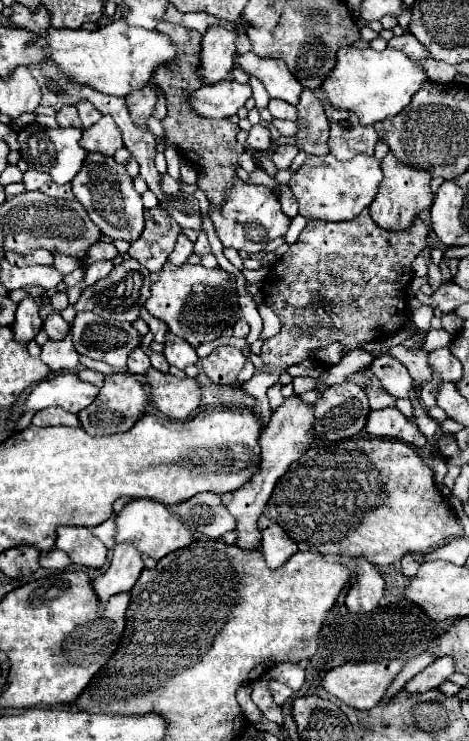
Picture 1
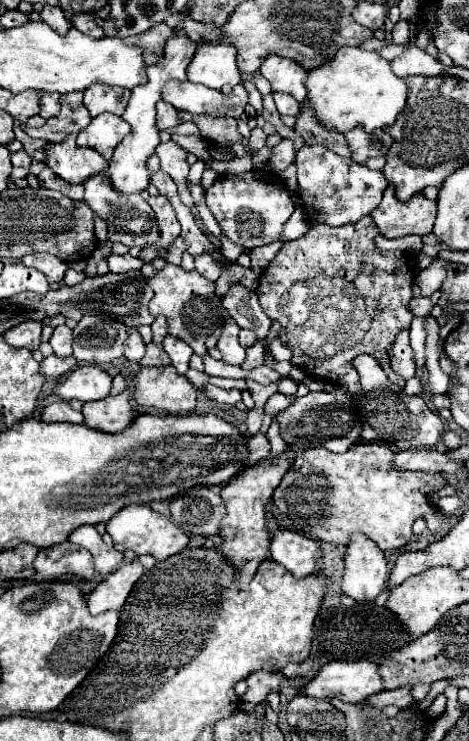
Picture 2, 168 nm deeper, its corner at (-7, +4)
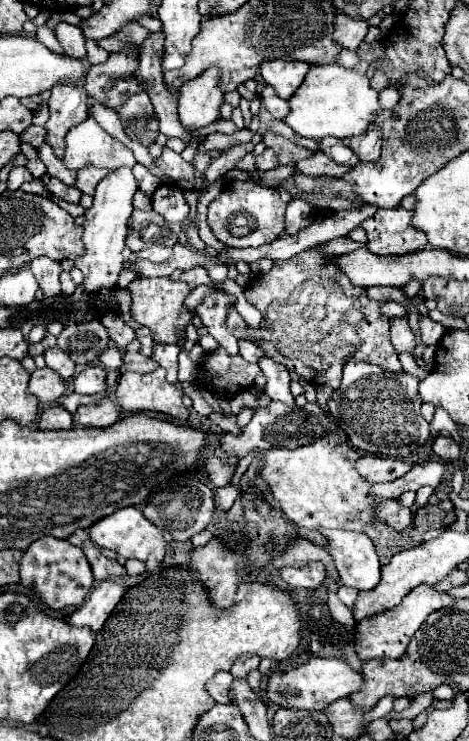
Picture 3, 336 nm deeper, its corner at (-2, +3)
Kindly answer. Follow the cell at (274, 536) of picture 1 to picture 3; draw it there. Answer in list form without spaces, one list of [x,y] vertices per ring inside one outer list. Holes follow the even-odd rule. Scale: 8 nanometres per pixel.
[[[311,562],[303,568],[283,568],[281,578],[287,582],[291,590],[315,590],[321,588],[325,582],[325,568],[321,562]]]

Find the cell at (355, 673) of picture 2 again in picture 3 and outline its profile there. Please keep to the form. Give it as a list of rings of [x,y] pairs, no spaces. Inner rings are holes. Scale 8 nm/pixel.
[[[309,658],[305,664],[287,670],[287,672],[273,672],[265,686],[265,696],[269,702],[291,708],[291,710],[323,710],[325,704],[331,704],[339,698],[347,698],[351,692],[361,688],[363,676],[351,670],[339,658]]]

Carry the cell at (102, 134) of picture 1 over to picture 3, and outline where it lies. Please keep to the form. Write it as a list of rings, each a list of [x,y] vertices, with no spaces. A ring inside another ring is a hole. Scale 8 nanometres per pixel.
[[[89,116],[85,122],[73,126],[71,132],[65,136],[65,156],[63,164],[69,170],[81,170],[85,166],[97,166],[107,170],[119,170],[119,168],[133,168],[137,160],[133,152],[125,146],[119,146],[121,142],[109,136],[93,116]]]

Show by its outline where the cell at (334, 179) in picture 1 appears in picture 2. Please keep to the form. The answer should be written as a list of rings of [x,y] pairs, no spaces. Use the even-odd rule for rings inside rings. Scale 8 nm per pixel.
[[[302,147],[296,155],[300,199],[312,223],[326,223],[330,227],[342,227],[366,217],[382,201],[382,193],[388,181],[382,171],[368,169],[352,159],[340,157],[326,147]]]

